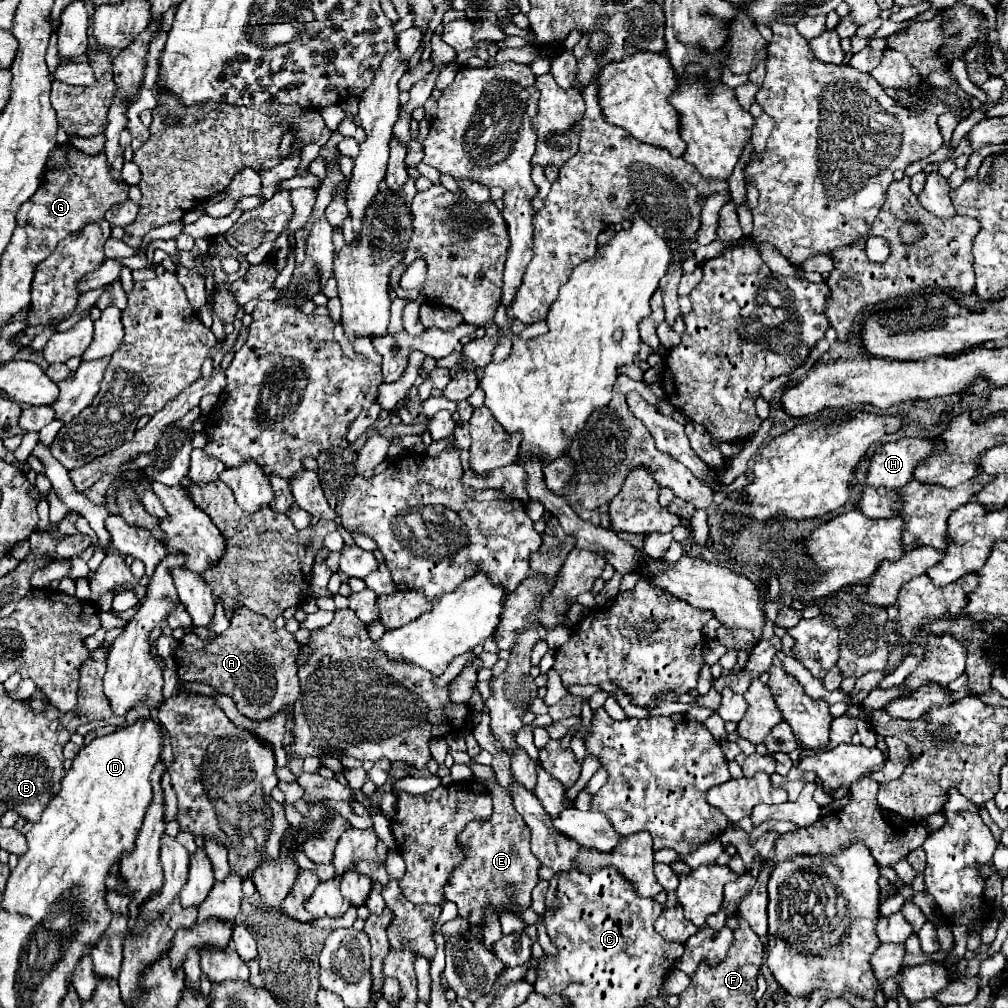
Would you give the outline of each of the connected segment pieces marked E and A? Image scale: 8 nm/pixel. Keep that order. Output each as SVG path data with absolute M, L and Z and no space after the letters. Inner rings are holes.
M488 781L486 786L491 793L493 814L488 822L472 820L458 836L458 846L464 860L454 868L450 882L444 886L444 898L458 906L458 916L464 918L470 928L484 926L484 912L492 908L498 916L502 912L514 912L530 908L530 892L538 884L540 862L530 850L530 830L515 811L511 797L497 781ZM506 890L514 890L514 902Z
M238 608L230 620L230 628L212 640L202 640L196 634L186 634L178 640L174 650L176 672L180 680L186 682L206 682L218 692L228 694L240 714L246 718L270 718L282 708L288 708L286 733L283 748L292 744L292 720L294 720L294 700L300 694L300 684L296 676L296 656L300 644L286 630L278 630L272 620L256 616L248 608Z

